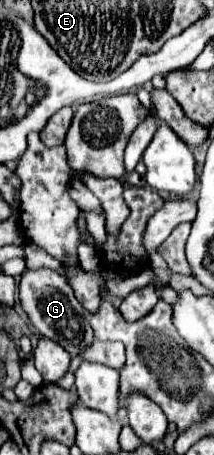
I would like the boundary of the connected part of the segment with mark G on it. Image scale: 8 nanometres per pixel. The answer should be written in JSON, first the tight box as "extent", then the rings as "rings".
{"extent":[19,269,93,355],"rings":[[[35,269],[35,271],[23,271],[19,281],[19,299],[23,311],[29,315],[31,323],[39,329],[43,337],[49,337],[57,341],[61,347],[65,347],[71,355],[77,355],[81,349],[93,343],[93,329],[89,325],[89,313],[83,313],[83,305],[75,299],[73,289],[69,283],[53,269]]]}

